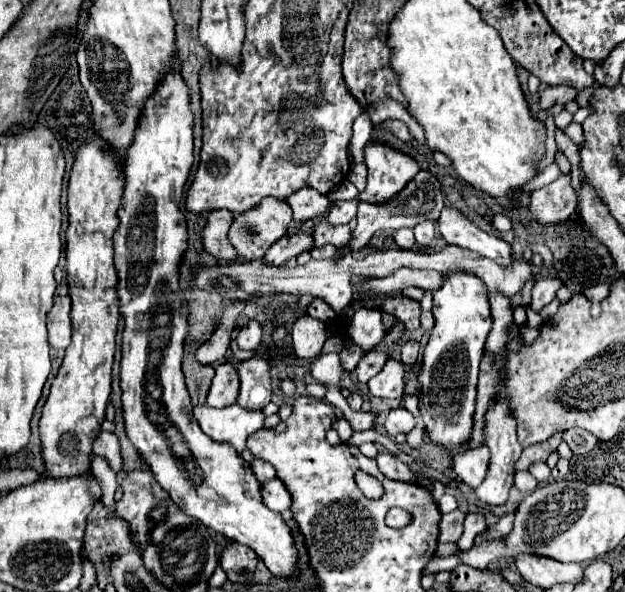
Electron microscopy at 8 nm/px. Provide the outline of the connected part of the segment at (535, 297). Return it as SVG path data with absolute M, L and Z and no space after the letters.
M534 266L534 272L540 275L540 279L534 283L530 307L536 313L540 313L544 305L548 305L552 299L556 298L557 291L564 285L564 282L559 277L551 277L542 267Z

